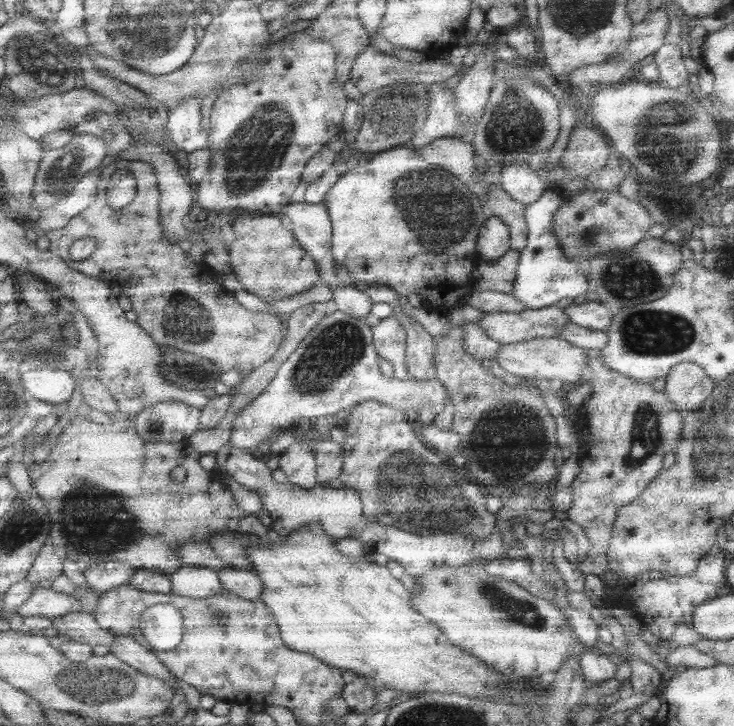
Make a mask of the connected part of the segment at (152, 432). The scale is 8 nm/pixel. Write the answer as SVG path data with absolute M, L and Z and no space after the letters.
M161 402L156 406L147 408L138 415L137 429L148 441L178 443L194 436L201 430L202 415L202 410L194 408L185 402Z

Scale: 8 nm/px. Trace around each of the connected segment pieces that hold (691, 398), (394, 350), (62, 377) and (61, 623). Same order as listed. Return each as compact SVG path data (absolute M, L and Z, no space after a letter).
M687 362L673 366L665 380L665 396L679 411L698 410L715 388L700 366Z
M392 316L380 319L372 327L373 344L382 358L393 364L396 380L404 382L407 379L405 363L406 333L403 326Z
M42 368L30 370L25 376L26 388L48 404L67 405L79 389L77 377L68 369Z
M78 612L62 618L54 619L54 627L58 635L68 636L75 642L91 645L92 647L104 645L114 646L115 635L98 624L94 614Z

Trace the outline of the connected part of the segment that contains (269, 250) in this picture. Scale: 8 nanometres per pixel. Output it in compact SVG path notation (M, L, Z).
M242 212L233 228L236 240L227 247L231 255L230 263L234 272L238 272L243 285L264 302L296 296L314 288L322 280L318 261L298 241L281 214L256 215Z

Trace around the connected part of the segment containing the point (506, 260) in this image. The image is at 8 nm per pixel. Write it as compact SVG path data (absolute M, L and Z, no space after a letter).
M510 249L496 261L482 262L474 269L472 280L474 290L489 290L511 294L519 263L519 252Z

